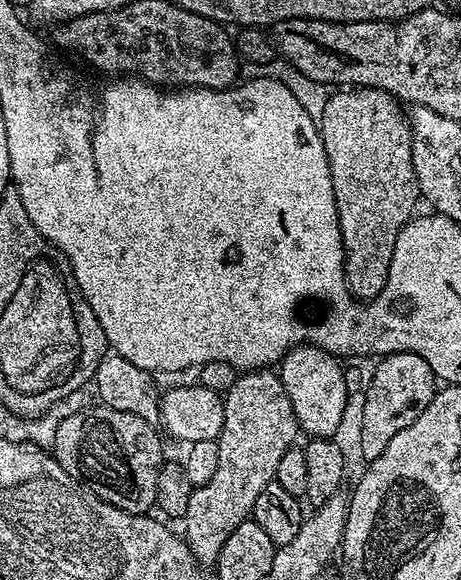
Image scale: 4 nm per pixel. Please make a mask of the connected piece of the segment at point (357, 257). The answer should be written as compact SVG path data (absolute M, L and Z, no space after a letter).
M343 87L328 96L324 109L317 116L319 134L329 159L339 234L343 240L343 278L351 296L356 299L376 297L385 287L397 235L416 212L415 201L420 200L413 155L410 153L411 128L403 109L404 106L390 93L380 89Z

